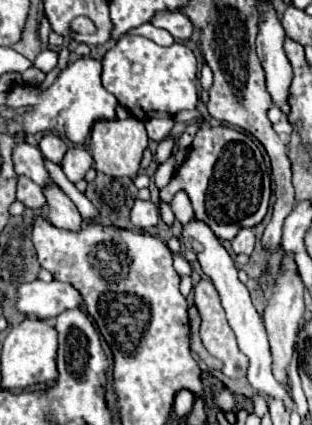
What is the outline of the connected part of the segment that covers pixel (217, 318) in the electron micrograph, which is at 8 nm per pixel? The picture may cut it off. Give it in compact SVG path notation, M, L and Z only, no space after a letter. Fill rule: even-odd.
M201 279L195 291L195 305L201 313L201 339L205 349L223 361L223 375L231 379L245 377L247 373L247 357L243 357L235 333L231 333L231 327L227 325L219 293L215 293L215 287L209 279Z

